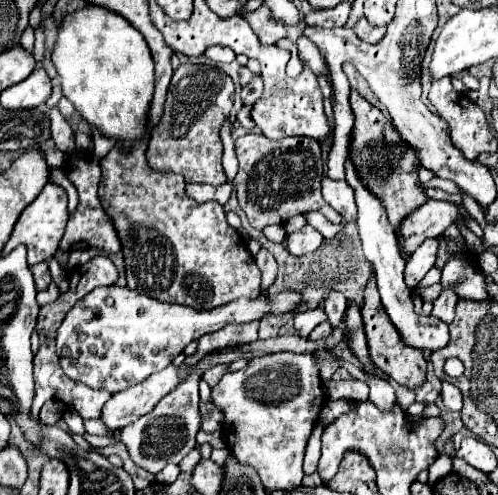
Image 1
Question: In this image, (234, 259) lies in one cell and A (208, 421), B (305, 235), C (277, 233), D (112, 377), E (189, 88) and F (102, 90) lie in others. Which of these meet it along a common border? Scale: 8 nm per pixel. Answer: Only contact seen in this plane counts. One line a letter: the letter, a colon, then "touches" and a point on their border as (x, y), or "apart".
A: apart
B: apart
C: apart
D: touches (188, 305)
E: touches (159, 170)
F: touches (131, 146)

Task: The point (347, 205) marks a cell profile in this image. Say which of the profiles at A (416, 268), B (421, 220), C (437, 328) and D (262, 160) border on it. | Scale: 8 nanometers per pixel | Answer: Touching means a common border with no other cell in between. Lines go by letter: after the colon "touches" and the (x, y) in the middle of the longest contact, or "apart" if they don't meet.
A: apart
B: apart
C: touches (353, 199)
D: touches (328, 203)

